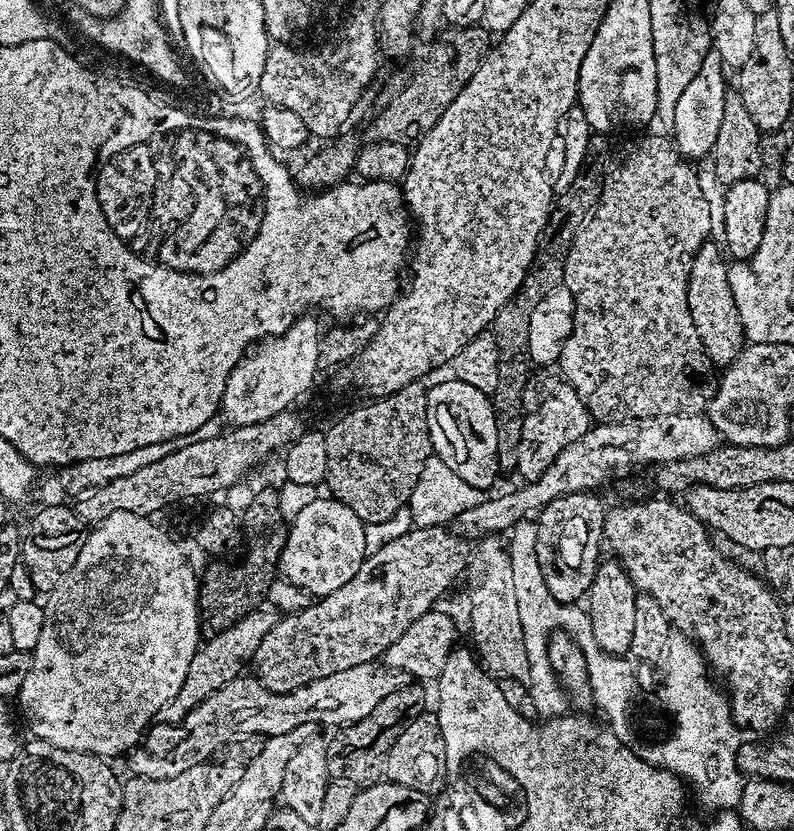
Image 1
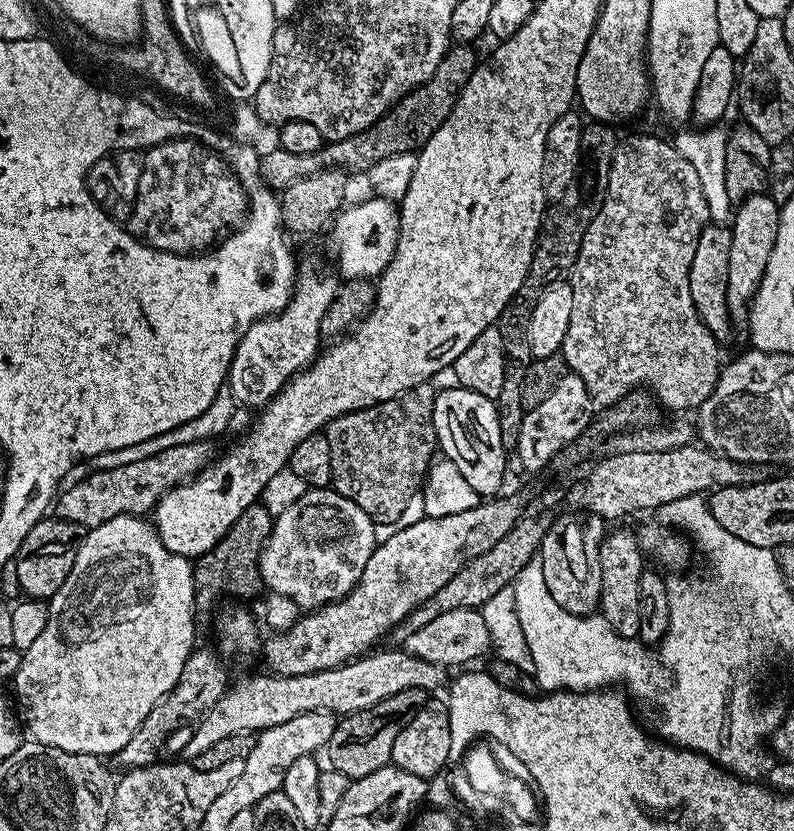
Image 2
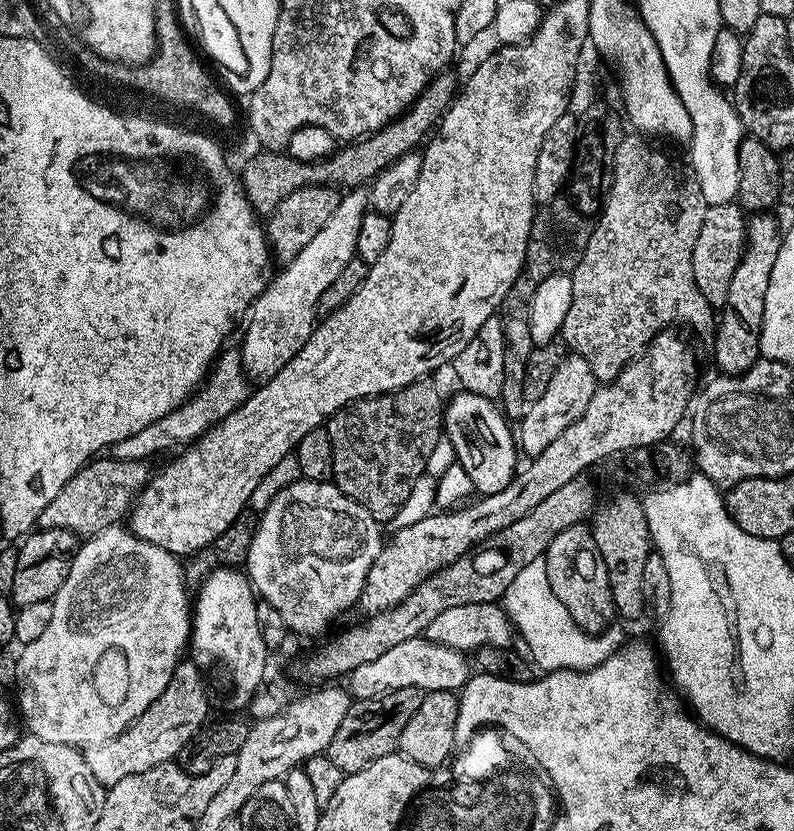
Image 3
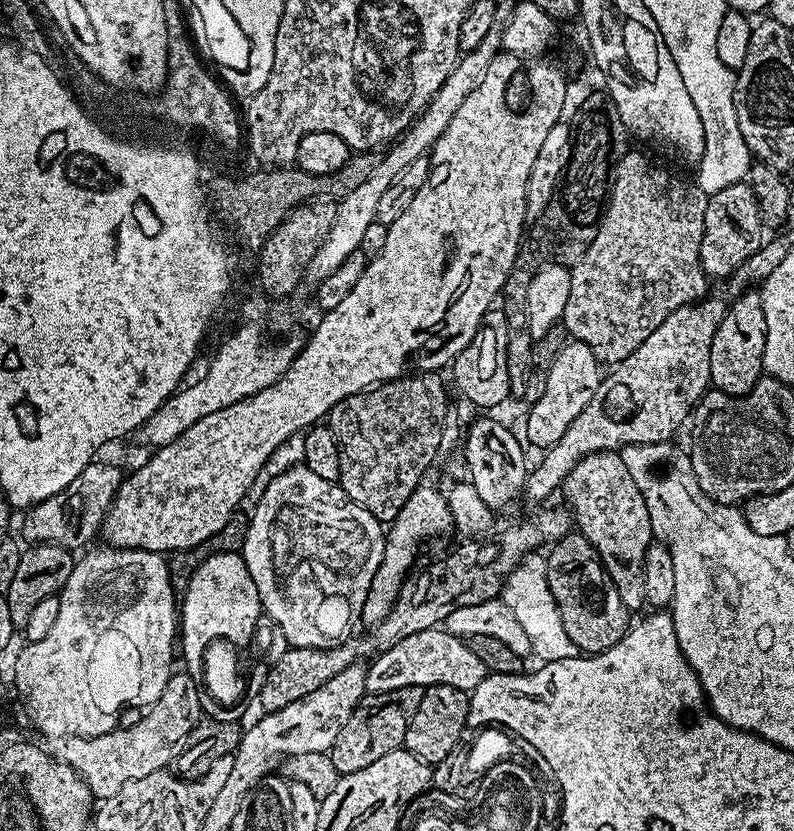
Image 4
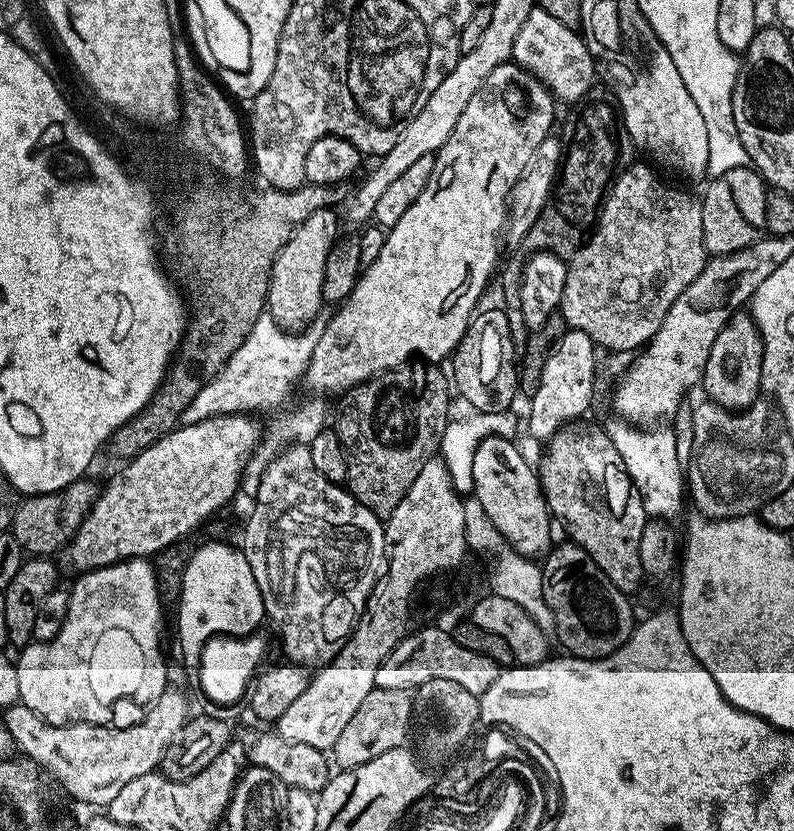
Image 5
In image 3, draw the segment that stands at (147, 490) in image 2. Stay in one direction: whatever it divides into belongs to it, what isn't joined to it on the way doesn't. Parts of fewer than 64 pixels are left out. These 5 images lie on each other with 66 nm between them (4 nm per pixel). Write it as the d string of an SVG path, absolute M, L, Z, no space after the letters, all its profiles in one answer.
M93 458L80 469L58 495L50 501L50 506L42 510L38 521L40 528L68 530L78 538L87 538L98 534L104 528L116 526L128 513L131 513L136 497L149 482L149 461L115 460L111 458Z

